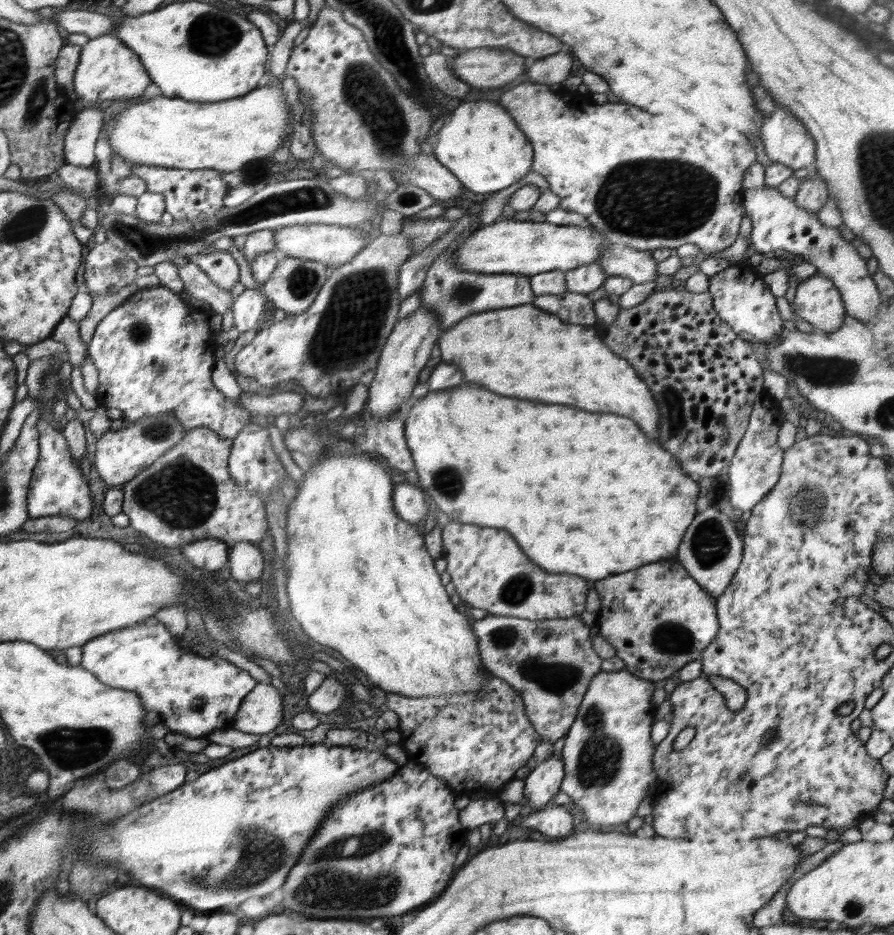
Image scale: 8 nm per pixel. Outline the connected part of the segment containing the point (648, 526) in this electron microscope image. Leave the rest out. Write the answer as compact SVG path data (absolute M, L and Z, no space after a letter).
M464 384L450 392L429 391L426 397L419 401L416 399L416 403L409 410L404 430L415 464L412 478L418 480L421 488L430 495L442 514L448 516L450 521L458 521L462 524L506 528L506 531L520 544L520 548L530 556L530 560L549 573L578 574L587 580L598 581L610 575L636 570L646 564L670 560L676 557L680 540L696 516L696 500L699 498L697 478L687 475L671 452L662 448L657 440L642 434L640 428L630 418L624 416L600 414L600 412L592 414L560 404L538 404L528 400L516 400L482 390L474 384Z

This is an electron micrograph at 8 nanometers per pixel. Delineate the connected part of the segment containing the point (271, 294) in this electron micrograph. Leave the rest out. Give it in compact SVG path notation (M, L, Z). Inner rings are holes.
M297 256L280 257L280 261L268 282L261 286L267 301L272 301L277 309L283 310L287 316L292 317L304 313L316 299L322 284L326 283L328 266L323 262L298 258Z

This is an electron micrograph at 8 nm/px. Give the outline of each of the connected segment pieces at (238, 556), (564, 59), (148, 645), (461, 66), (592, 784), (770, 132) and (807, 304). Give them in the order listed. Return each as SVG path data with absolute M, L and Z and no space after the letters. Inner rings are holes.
M242 541L229 549L232 578L237 581L252 582L262 576L264 560L257 542Z
M558 52L554 56L536 60L532 66L528 66L526 80L528 83L537 83L551 86L566 80L572 70L572 54L570 52Z
M151 616L146 622L136 623L134 627L110 631L92 639L90 643L85 642L81 646L81 667L95 673L100 681L112 688L138 693L147 712L157 710L166 728L171 732L180 733L180 736L207 738L212 732L230 730L244 697L258 683L247 671L228 660L217 656L207 658L191 649L184 650L179 641L163 623Z
M478 48L472 52L462 52L454 58L452 70L469 86L476 86L476 88L482 86L490 90L504 87L505 84L513 82L516 76L520 76L526 70L526 66L524 66L524 58L510 50L506 52L502 50L500 54L496 52L500 50Z
M625 668L616 672L602 672L589 682L572 726L564 739L561 759L564 761L565 776L560 786L575 806L580 806L590 824L620 824L635 816L642 800L658 783L654 769L653 754L657 744L650 742L653 714L652 694L658 684L634 676Z
M776 107L775 111L763 120L760 137L768 158L774 163L785 164L795 171L807 168L815 162L815 140L804 123L784 107Z
M820 274L799 281L794 307L798 317L810 323L815 332L834 332L848 316L833 280Z

